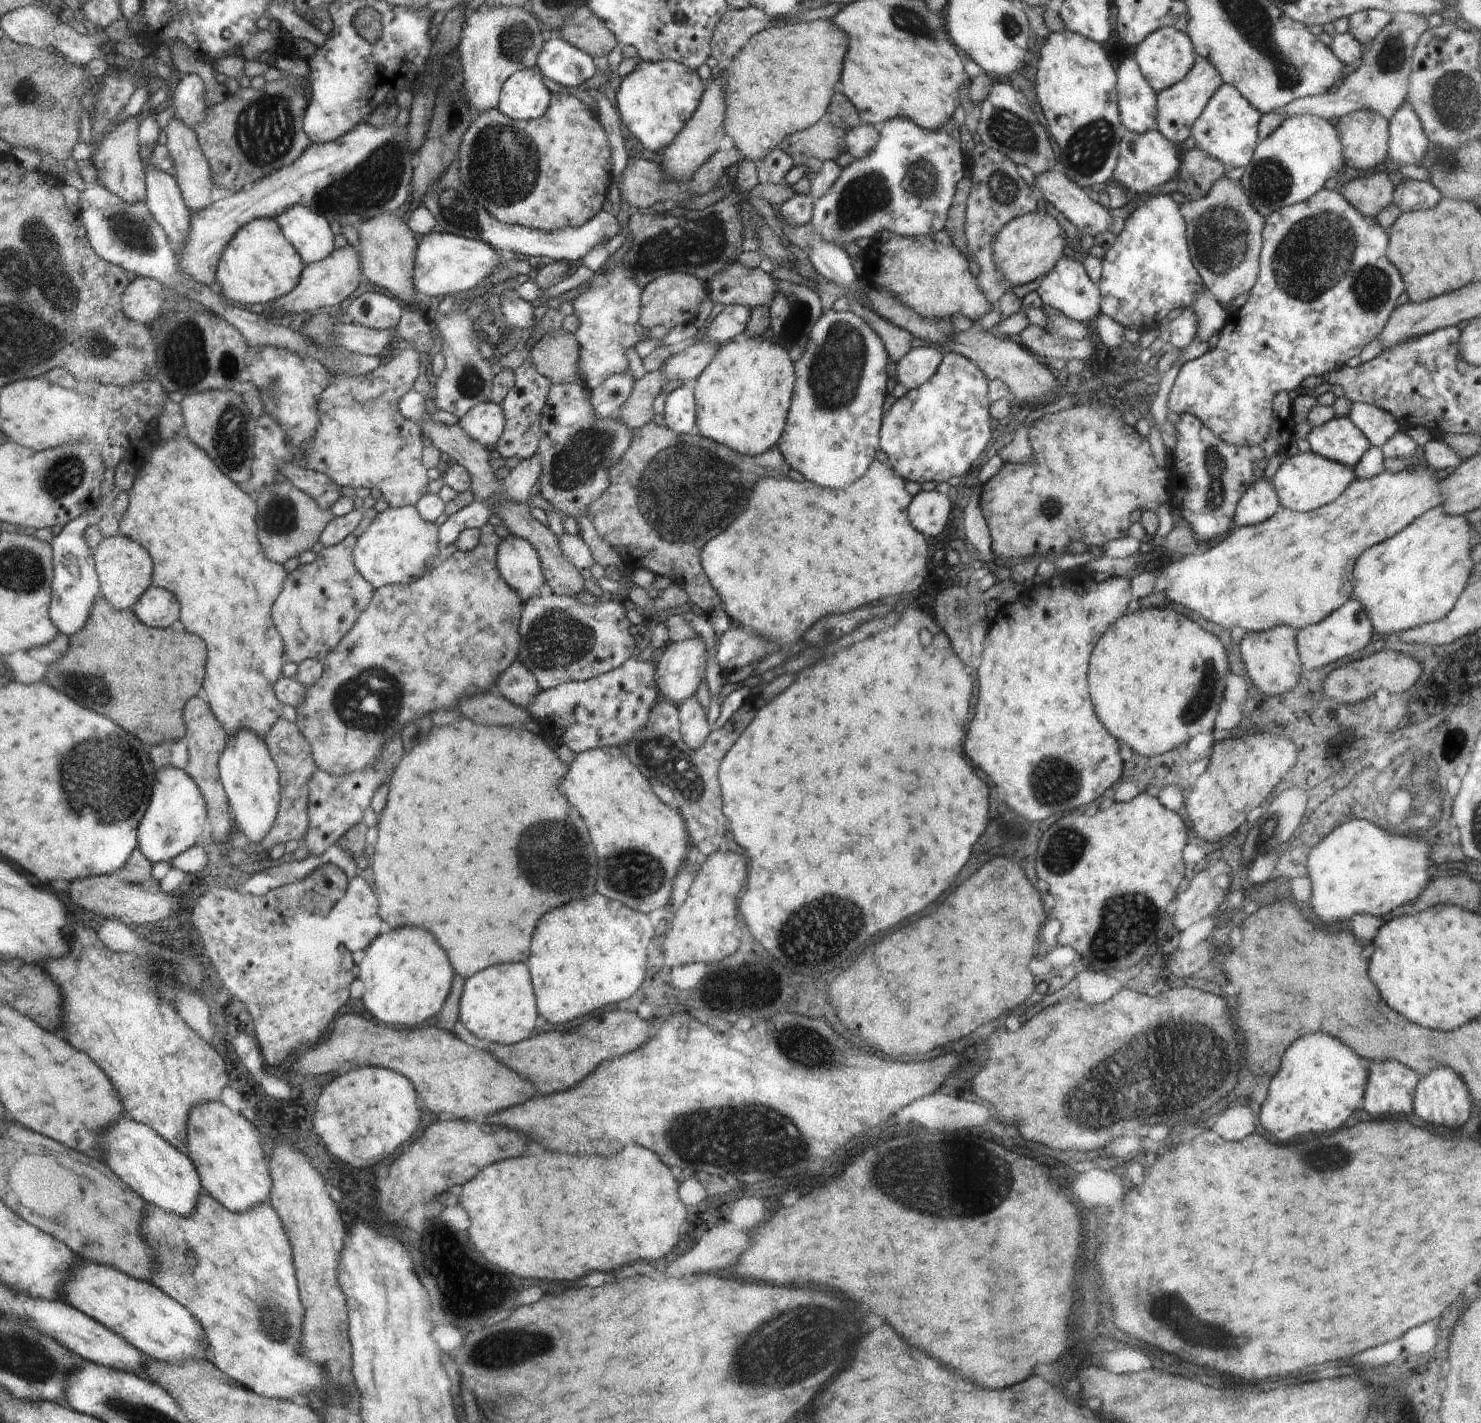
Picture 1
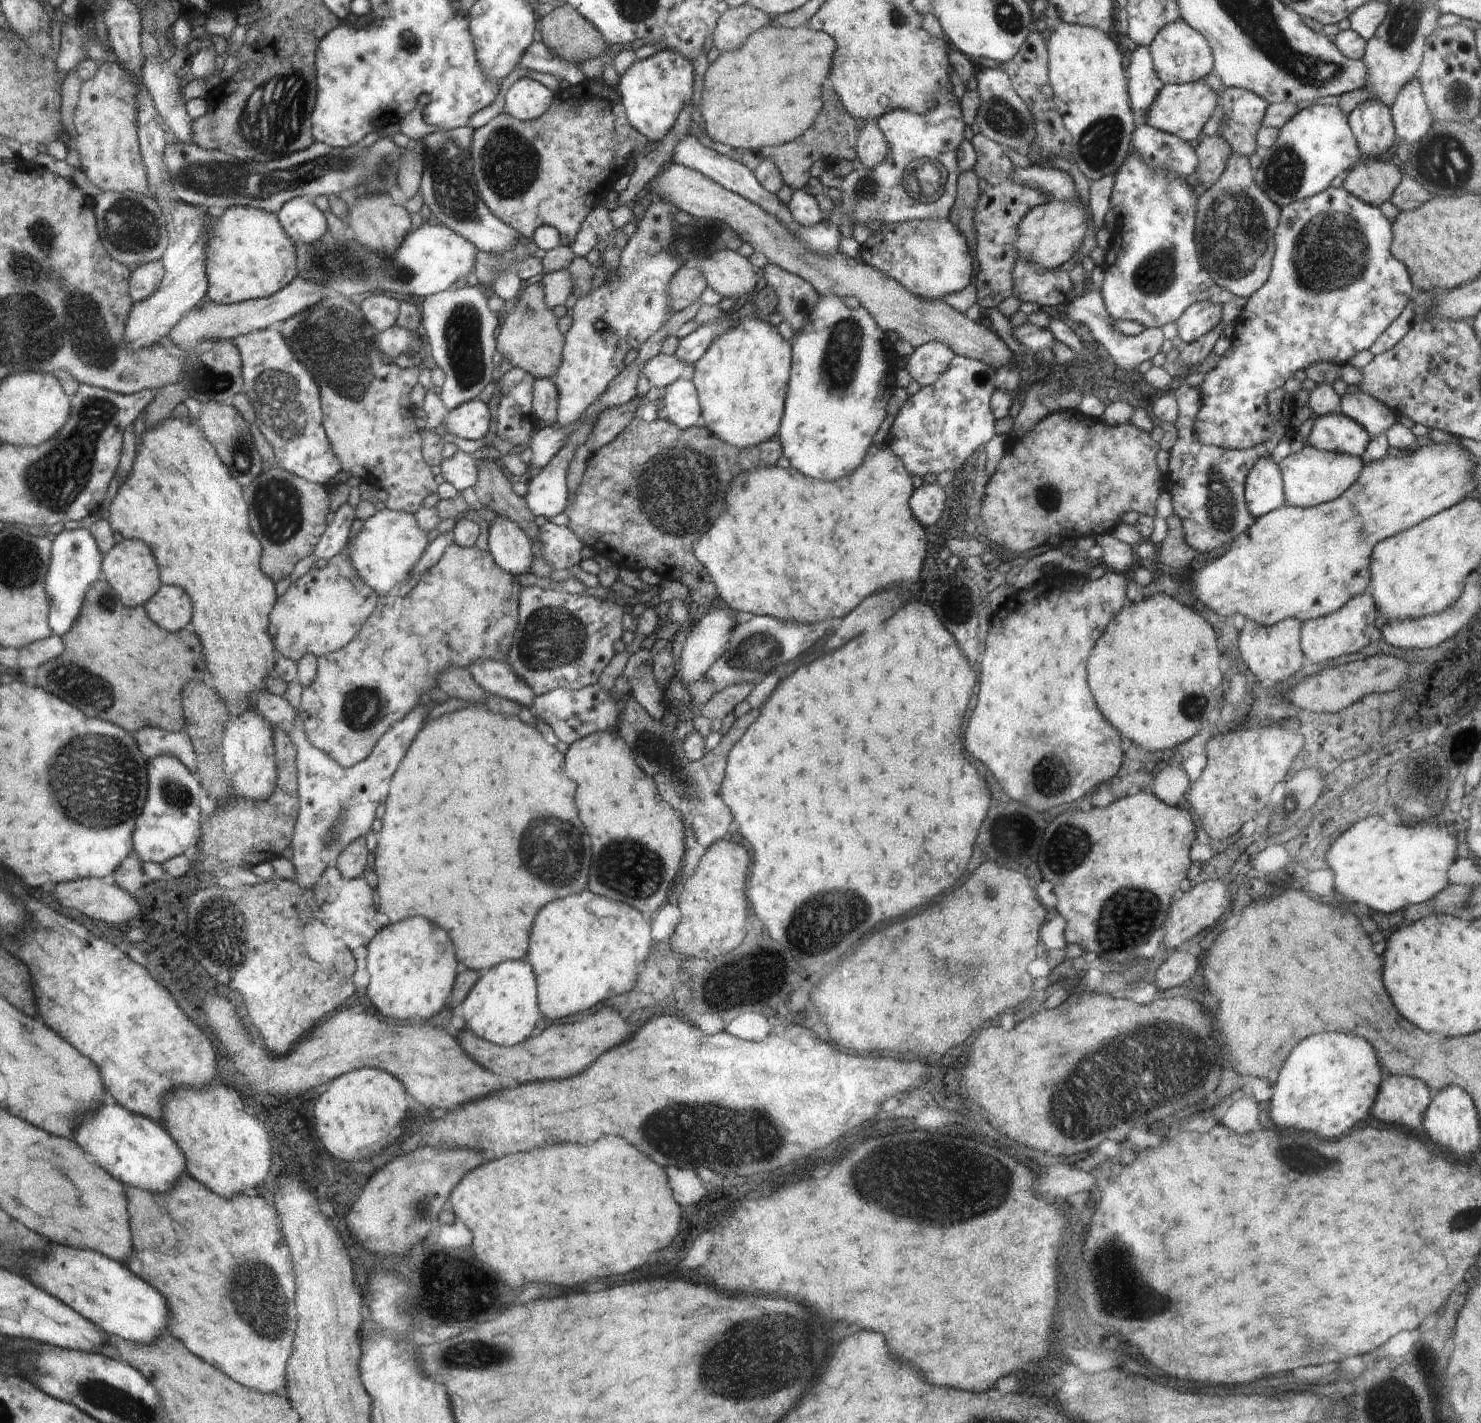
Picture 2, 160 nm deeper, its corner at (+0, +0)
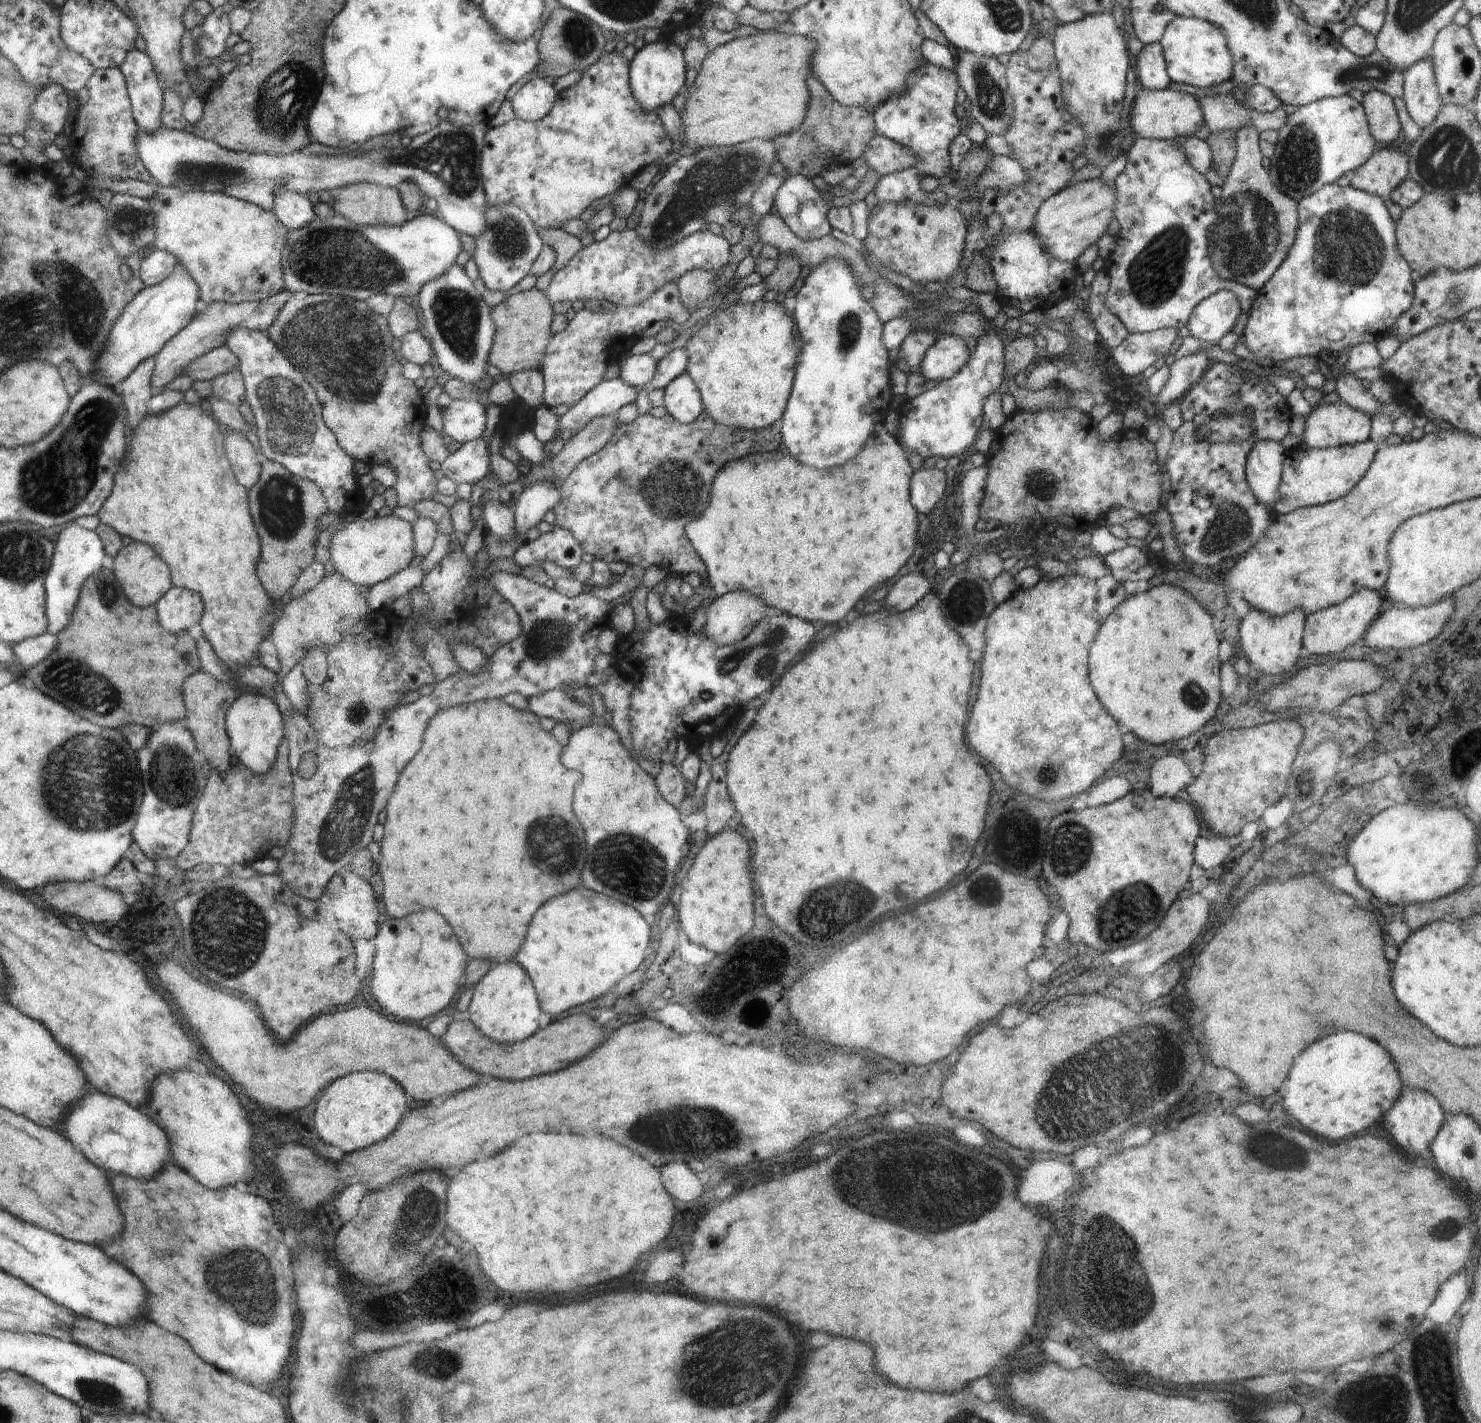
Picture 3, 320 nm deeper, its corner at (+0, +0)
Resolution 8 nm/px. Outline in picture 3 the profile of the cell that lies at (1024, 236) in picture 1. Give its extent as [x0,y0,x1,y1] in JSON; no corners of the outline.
[1032,178,1116,262]

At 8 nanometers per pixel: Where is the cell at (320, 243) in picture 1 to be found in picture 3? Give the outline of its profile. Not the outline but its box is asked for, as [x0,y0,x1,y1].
[272,187,317,229]

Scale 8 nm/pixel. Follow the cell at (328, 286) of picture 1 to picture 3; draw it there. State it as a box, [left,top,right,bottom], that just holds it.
[151,290,294,393]

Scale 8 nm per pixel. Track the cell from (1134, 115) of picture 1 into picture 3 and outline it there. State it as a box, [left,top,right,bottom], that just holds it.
[1136,44,1171,90]

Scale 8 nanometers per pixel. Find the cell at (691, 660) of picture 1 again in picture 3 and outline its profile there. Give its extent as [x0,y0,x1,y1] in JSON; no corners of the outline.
[704,591,768,645]

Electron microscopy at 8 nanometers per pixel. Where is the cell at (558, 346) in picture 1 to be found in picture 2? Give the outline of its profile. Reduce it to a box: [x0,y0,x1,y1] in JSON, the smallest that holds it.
[495,283,565,379]

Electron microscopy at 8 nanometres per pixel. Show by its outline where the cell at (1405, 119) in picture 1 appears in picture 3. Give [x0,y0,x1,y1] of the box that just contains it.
[1402,57,1443,129]

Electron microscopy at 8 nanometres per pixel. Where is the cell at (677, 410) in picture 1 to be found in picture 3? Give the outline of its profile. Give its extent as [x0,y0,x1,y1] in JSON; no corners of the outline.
[664,371,702,425]

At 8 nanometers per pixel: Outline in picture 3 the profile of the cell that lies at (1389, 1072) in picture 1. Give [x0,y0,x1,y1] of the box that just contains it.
[1384,1085,1446,1158]

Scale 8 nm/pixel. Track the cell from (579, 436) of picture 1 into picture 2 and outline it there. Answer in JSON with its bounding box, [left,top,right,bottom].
[531,378,560,425]

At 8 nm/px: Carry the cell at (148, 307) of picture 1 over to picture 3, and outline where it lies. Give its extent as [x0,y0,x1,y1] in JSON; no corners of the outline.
[140,249,178,286]

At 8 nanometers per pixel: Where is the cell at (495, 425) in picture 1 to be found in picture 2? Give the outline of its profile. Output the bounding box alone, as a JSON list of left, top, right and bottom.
[445,399,490,439]

